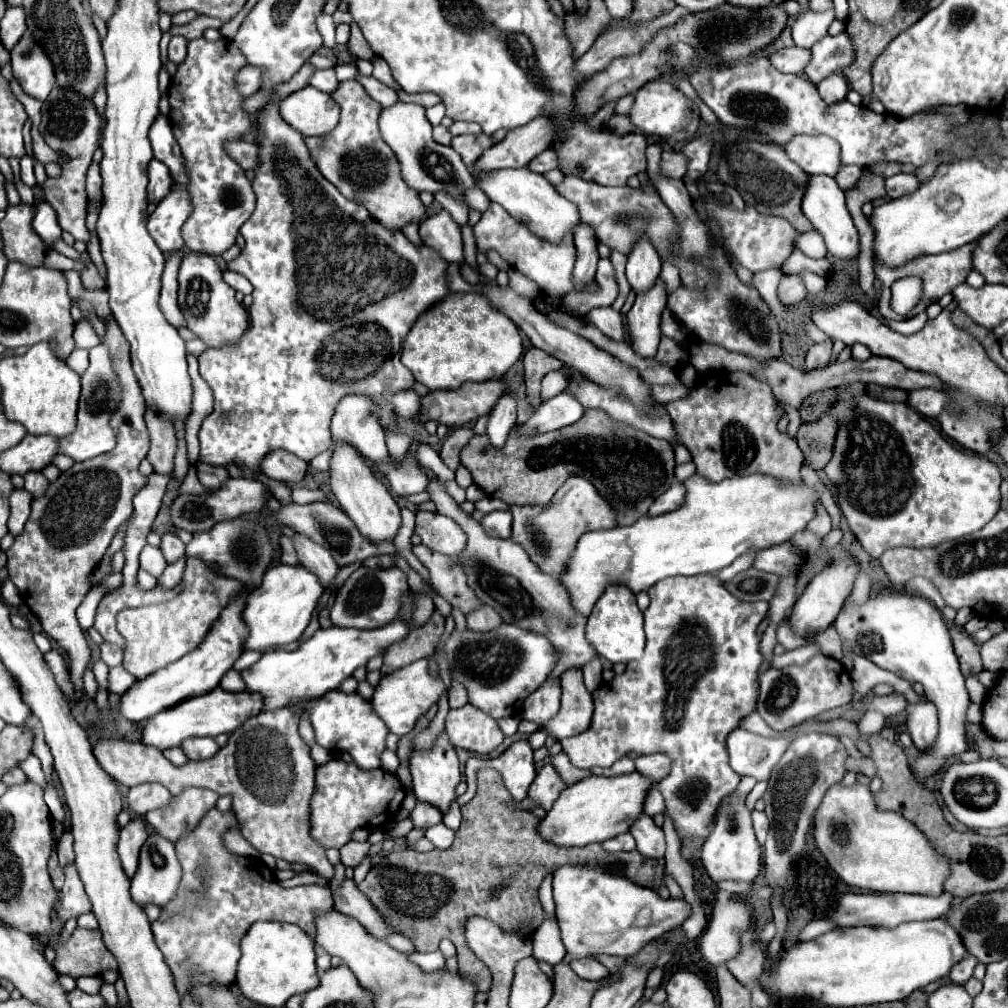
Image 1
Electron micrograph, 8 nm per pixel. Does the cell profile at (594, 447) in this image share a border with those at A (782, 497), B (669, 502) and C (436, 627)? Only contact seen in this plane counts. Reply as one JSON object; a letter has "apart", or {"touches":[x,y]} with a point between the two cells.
{"A":{"touches":[633,523]},"B":{"touches":[659,496]},"C":"apart"}

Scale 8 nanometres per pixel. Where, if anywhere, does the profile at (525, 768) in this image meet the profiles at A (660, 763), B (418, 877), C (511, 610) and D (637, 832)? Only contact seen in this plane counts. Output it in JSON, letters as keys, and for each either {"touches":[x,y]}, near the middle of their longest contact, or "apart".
{"A":"apart","B":{"touches":[501,780]},"C":"apart","D":"apart"}

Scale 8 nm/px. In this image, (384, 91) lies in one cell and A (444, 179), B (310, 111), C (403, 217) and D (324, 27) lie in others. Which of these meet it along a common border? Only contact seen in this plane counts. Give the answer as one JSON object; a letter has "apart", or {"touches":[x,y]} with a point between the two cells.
{"A":{"touches":[391,105]},"B":"apart","C":{"touches":[369,94]},"D":"apart"}

